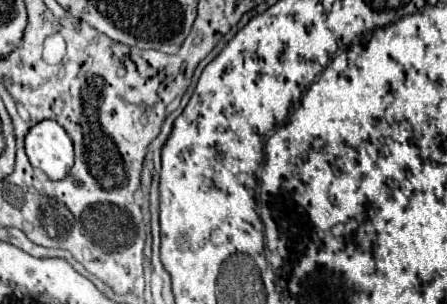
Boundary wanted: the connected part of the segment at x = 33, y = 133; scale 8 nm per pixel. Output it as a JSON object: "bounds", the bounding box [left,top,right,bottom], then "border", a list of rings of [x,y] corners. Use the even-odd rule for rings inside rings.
{"bounds":[25,119,73,181],"border":[[[43,119],[27,131],[27,135],[25,135],[25,153],[27,153],[33,167],[45,171],[49,175],[49,179],[55,179],[55,181],[63,179],[69,173],[71,165],[73,165],[73,141],[65,133],[65,129],[53,119]]]}

